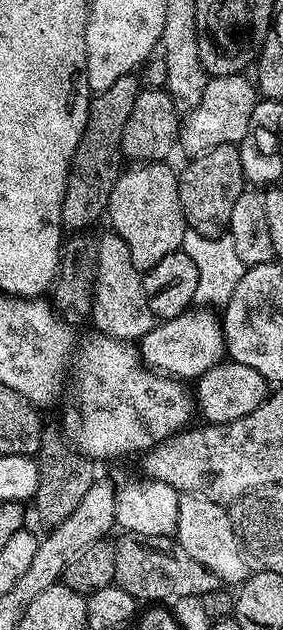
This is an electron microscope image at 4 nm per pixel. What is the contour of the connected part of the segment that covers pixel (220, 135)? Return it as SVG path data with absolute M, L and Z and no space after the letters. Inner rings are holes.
M244 74L210 78L207 89L203 89L203 97L199 97L199 105L188 116L189 123L187 119L181 125L179 147L186 151L186 156L196 157L228 143L239 145L243 137L247 137L247 124L251 122L251 113L255 110L259 92L245 78Z

